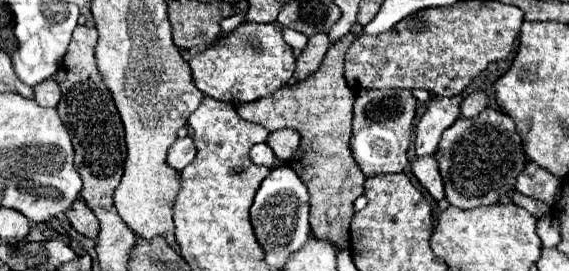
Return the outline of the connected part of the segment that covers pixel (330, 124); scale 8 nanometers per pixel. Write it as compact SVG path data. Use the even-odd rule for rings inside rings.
M347 34L333 42L327 50L321 68L293 86L283 86L267 98L239 104L237 114L249 122L265 126L269 132L293 128L301 136L301 144L291 158L291 170L303 180L309 190L311 228L317 238L329 240L337 248L349 248L349 224L353 218L353 202L363 194L365 174L353 160L349 140L352 135L353 102L355 92L343 78L343 58L355 34Z

